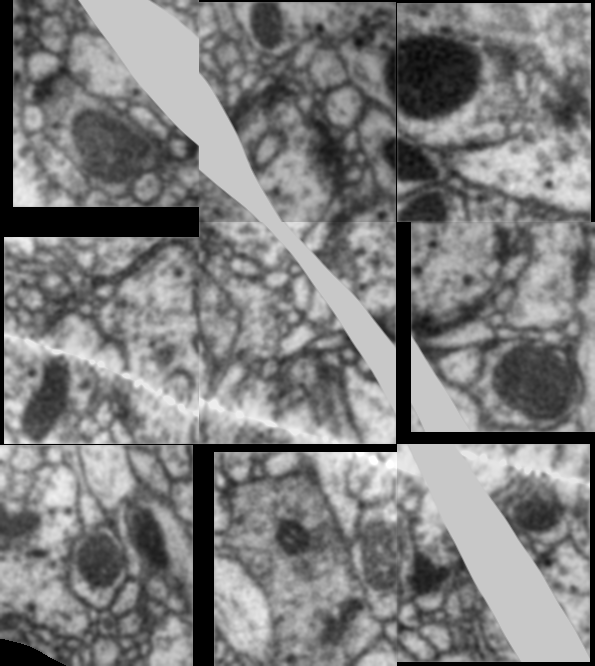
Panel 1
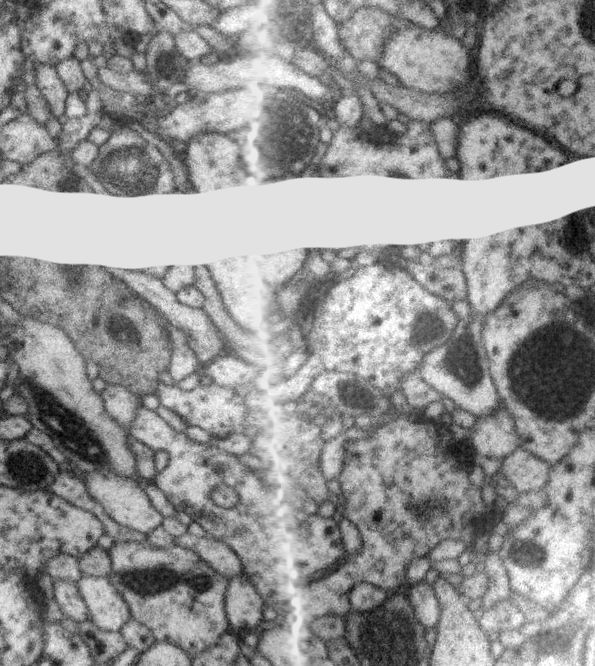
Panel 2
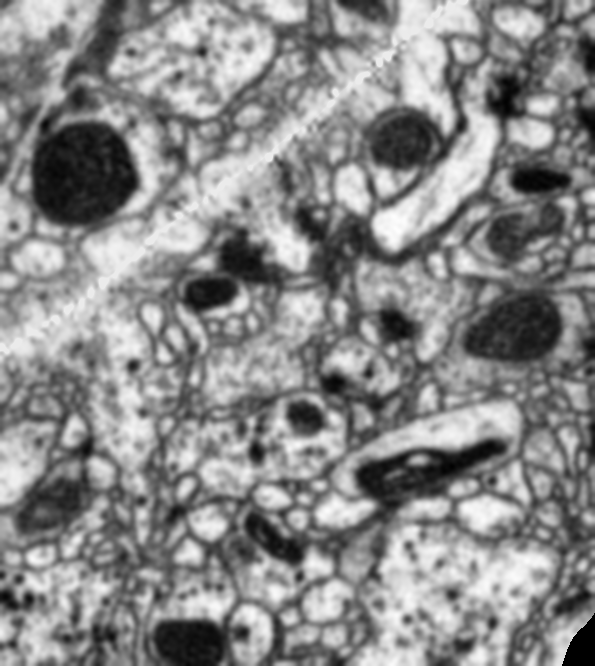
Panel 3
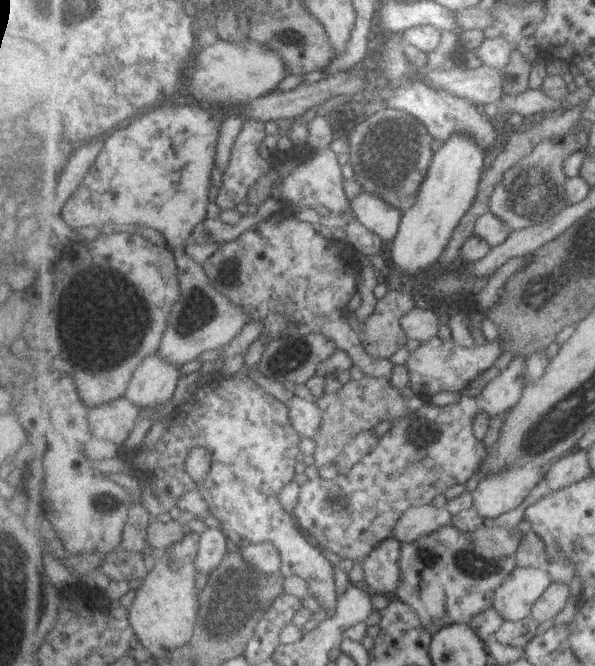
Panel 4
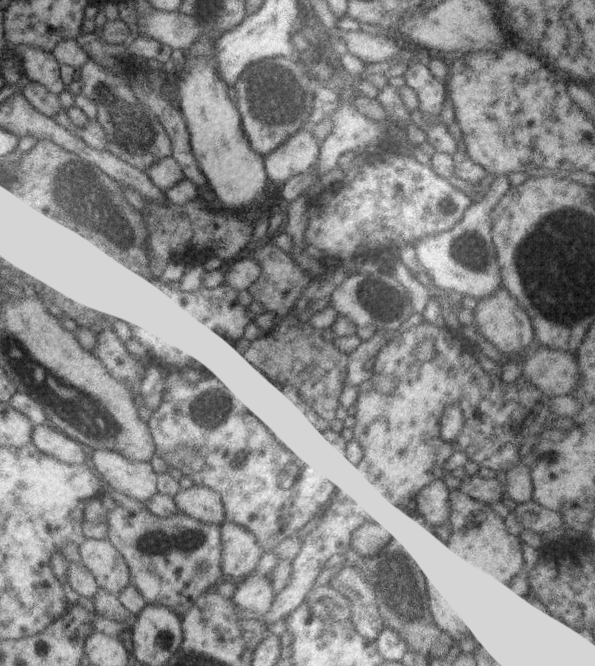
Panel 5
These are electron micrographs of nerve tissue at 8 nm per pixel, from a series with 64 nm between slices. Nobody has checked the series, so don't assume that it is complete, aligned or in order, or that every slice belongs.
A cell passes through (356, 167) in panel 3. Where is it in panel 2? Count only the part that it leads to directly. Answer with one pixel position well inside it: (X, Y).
(281, 263)

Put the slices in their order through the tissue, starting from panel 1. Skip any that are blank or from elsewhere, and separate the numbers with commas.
1, 2, 4, 5, 3

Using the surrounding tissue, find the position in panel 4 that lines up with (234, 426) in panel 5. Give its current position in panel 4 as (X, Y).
(396, 449)

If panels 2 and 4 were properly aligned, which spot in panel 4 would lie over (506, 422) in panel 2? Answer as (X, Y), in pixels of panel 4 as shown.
(140, 374)

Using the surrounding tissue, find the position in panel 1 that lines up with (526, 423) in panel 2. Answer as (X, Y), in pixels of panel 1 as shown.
(371, 84)

